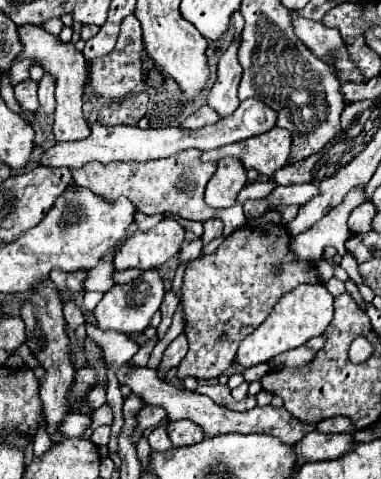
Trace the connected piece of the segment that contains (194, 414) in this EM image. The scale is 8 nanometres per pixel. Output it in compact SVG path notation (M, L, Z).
M127 364L119 368L119 372L117 372L119 384L129 386L135 394L139 394L145 400L145 404L165 408L167 410L167 418L175 418L175 420L189 418L189 420L193 420L197 426L201 426L205 438L215 438L215 436L229 434L229 432L239 432L239 434L259 432L259 434L271 434L271 436L283 438L283 442L293 442L295 444L305 434L309 434L309 432L313 432L317 428L317 424L299 422L285 408L273 408L273 406L259 408L257 406L257 408L247 410L247 412L235 412L235 410L229 410L227 406L221 406L221 404L213 402L209 396L199 396L199 394L195 394L191 390L175 388L169 382L159 380L157 374L155 374L155 370L151 370L151 368L135 368L135 370L129 370L129 372L127 370L129 370Z

